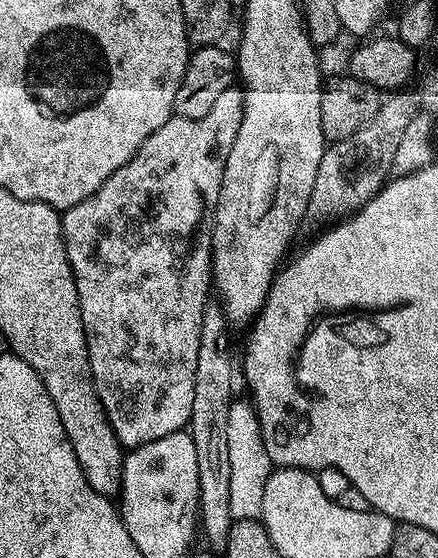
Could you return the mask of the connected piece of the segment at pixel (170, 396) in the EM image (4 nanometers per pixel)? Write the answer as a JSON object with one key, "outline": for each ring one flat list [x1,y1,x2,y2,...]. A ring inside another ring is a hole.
{"outline":[[231,87,219,95,215,107,203,115,203,119,187,119,176,115,169,118,159,131,155,131,139,147,137,154,115,175,111,175,99,187,99,191,92,193,87,199,75,203,75,207,64,210,61,213,61,238,65,241,65,250,69,265,73,269,73,278,77,284,77,302,83,319,83,331,87,339,87,351,91,363,91,375,95,383,97,397,105,409,105,417,113,429,117,442,122,450,137,449,143,443,151,443,155,439,163,439,163,435,180,433,190,424,192,419,192,404,195,398,196,363,199,359,199,347,201,341,201,328,207,321,207,309,205,313,205,292,211,289,211,285,205,282,207,269,201,265,189,265,189,256,193,253,193,236,197,233,197,224,201,221,201,176,209,165,213,153,224,155,231,151,235,143,235,135,239,131,239,123,243,119,245,99,242,90]]}

